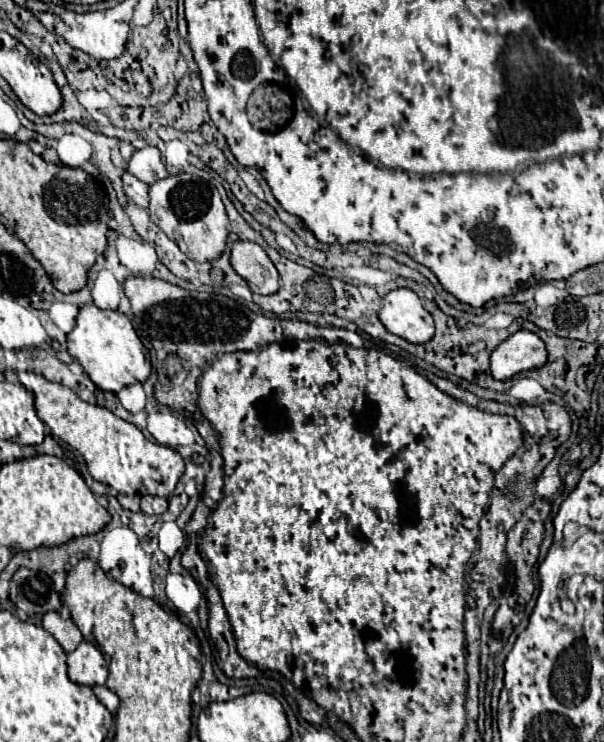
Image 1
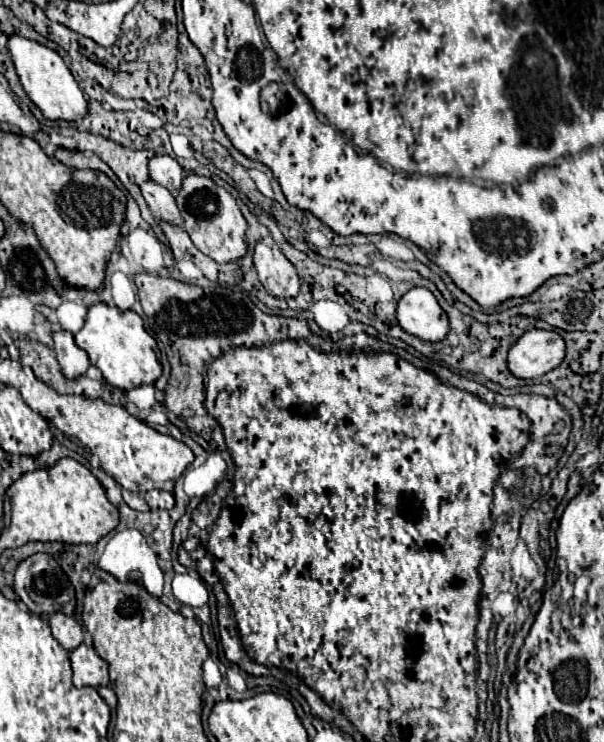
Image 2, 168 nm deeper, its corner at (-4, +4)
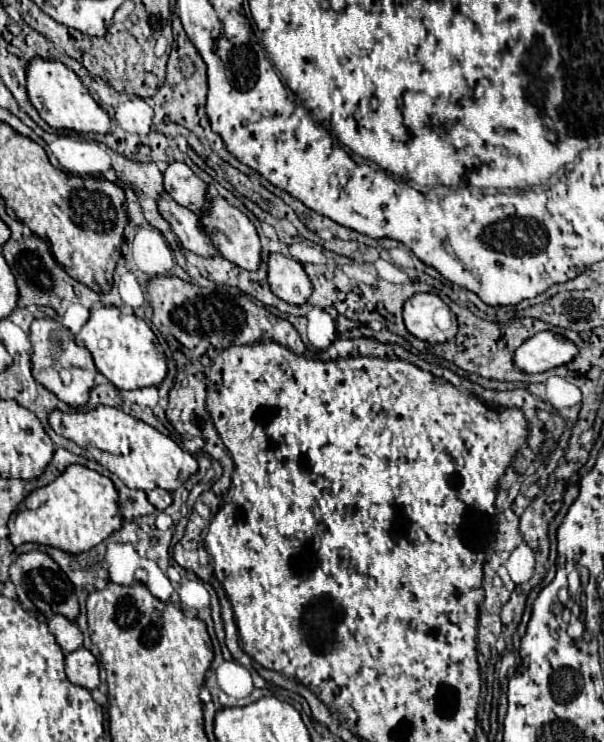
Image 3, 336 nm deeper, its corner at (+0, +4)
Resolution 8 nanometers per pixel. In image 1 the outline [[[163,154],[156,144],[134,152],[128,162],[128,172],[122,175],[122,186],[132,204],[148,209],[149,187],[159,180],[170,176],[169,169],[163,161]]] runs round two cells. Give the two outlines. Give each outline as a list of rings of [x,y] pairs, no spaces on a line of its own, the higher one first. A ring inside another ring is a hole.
[[[156,144],[136,150],[128,162],[128,172],[149,186],[154,185],[159,180],[170,176],[162,156],[163,154],[157,149]]]
[[[125,172],[122,175],[122,186],[127,198],[132,204],[141,207],[142,209],[148,209],[150,197],[149,197],[149,185],[143,183],[140,179],[137,179],[132,173]]]

